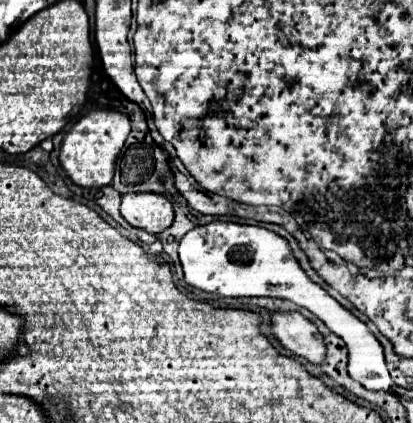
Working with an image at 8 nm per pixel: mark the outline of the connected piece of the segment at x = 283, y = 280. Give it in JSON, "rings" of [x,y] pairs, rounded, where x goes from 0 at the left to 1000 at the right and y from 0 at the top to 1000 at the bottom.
{"rings":[[[508,525],[475,534],[436,567],[436,619],[446,634],[450,671],[528,695],[528,700],[659,700],[688,704],[751,733],[775,752],[799,785],[823,794],[843,823],[843,884],[891,922],[944,922],[944,884],[935,870],[930,832],[906,790],[852,738],[823,723],[785,681],[760,671],[726,619],[712,610],[692,563],[634,534],[600,534],[571,525]]]}

